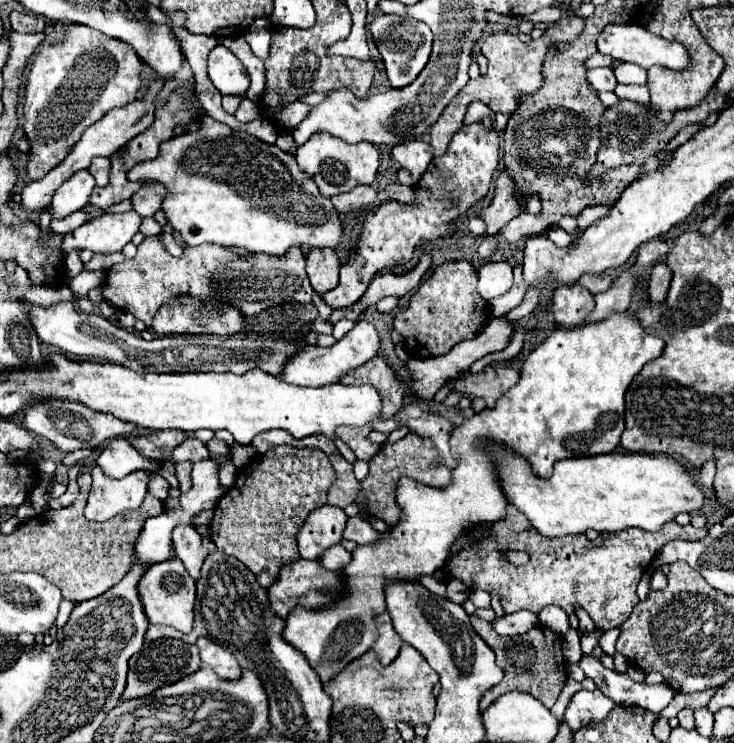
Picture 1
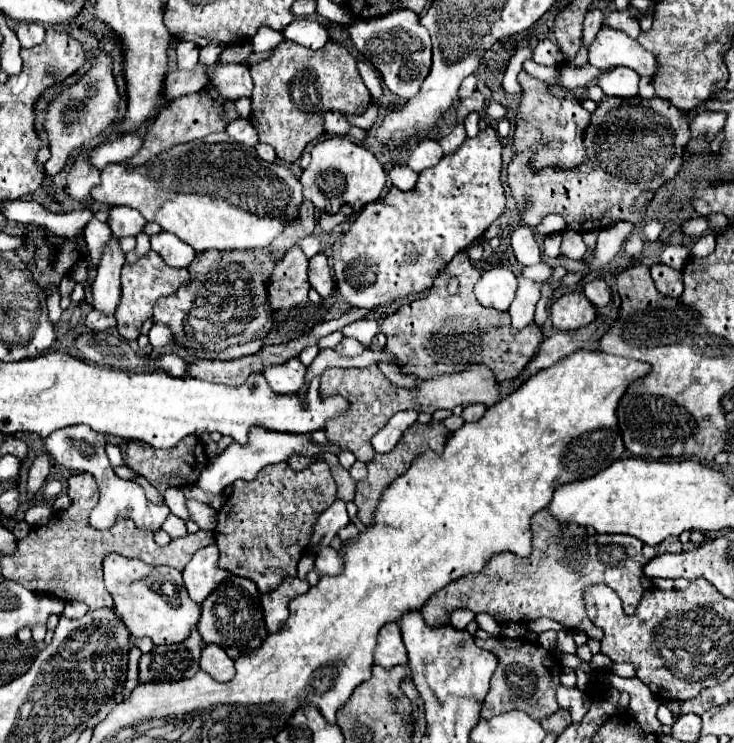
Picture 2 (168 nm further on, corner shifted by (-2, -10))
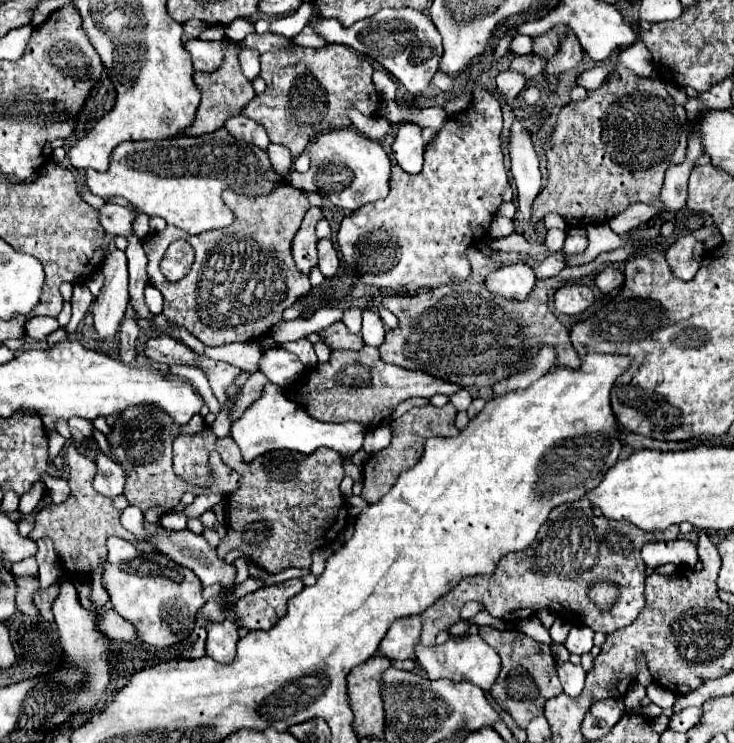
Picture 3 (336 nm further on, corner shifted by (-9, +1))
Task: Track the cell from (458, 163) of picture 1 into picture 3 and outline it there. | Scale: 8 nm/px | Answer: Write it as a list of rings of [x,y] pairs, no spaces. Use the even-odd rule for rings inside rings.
[[[476,84],[472,104],[448,118],[446,126],[436,134],[434,142],[424,150],[424,168],[412,176],[392,166],[390,194],[384,200],[366,204],[346,216],[338,230],[338,246],[344,260],[360,274],[364,284],[376,288],[390,288],[400,294],[414,294],[422,288],[436,288],[450,284],[450,280],[466,280],[470,276],[470,262],[466,260],[466,248],[474,246],[488,234],[490,222],[502,202],[512,200],[512,186],[504,166],[502,152],[502,112],[498,100]]]

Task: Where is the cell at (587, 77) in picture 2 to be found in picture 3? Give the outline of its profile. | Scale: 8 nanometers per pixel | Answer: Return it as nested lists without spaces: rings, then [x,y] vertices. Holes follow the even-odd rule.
[[[554,30],[534,38],[534,54],[550,60],[556,56],[556,52],[558,52],[558,34]]]

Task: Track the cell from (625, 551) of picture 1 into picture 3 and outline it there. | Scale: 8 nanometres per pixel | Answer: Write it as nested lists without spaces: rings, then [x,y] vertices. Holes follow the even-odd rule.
[[[586,498],[562,504],[550,512],[550,518],[538,532],[534,548],[510,552],[502,556],[496,570],[488,576],[468,576],[454,586],[442,600],[426,608],[422,618],[422,644],[430,646],[440,630],[458,622],[458,612],[468,600],[480,602],[492,616],[502,620],[522,620],[534,616],[540,608],[550,608],[568,624],[584,624],[594,632],[610,634],[634,622],[644,608],[644,570],[640,550],[650,542],[670,542],[680,536],[678,526],[662,532],[642,532],[632,522],[614,522],[604,516],[594,516]],[[606,576],[620,584],[622,592],[610,612],[600,612],[586,596],[586,584]]]

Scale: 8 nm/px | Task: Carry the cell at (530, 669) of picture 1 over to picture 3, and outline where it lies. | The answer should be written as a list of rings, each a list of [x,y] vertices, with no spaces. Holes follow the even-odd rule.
[[[480,626],[480,636],[490,644],[502,658],[502,670],[490,690],[496,704],[508,712],[518,726],[526,726],[534,716],[542,714],[544,702],[562,694],[562,686],[556,672],[556,658],[550,646],[540,644],[520,630],[494,630],[490,626]]]

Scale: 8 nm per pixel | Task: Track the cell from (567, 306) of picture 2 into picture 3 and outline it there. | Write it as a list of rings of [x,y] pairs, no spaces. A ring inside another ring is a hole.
[[[566,284],[556,290],[554,304],[560,314],[576,316],[594,304],[594,292],[584,284]]]

